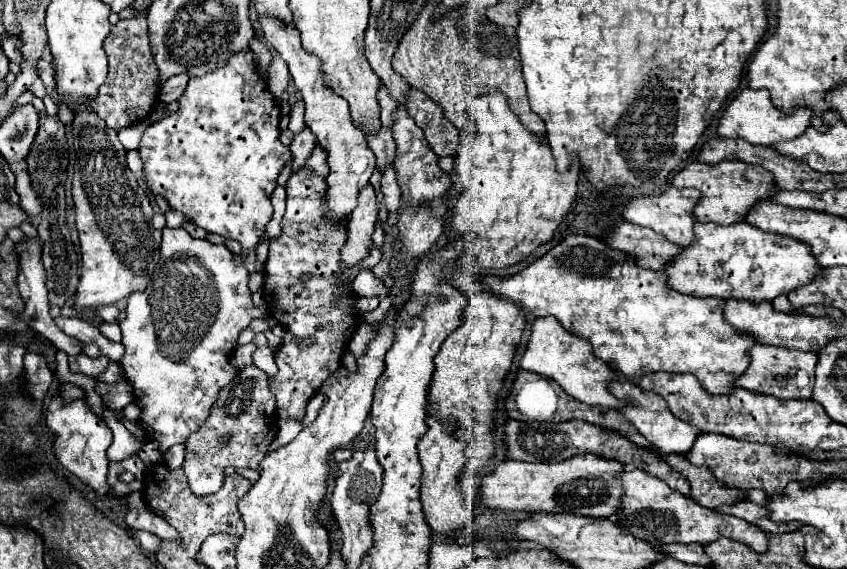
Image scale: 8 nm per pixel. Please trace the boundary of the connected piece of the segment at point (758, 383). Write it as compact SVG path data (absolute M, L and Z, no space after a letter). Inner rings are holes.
M755 344L751 348L751 364L743 376L737 378L737 386L761 394L775 396L779 400L809 400L813 394L813 378L815 378L815 366L817 366L817 354L815 352L803 352L803 350L789 350L779 346L765 346ZM805 372L809 376L809 382L801 388L797 384L797 374Z

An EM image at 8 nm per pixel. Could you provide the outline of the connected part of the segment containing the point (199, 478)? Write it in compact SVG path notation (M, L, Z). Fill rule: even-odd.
M245 366L233 382L229 382L227 386L221 388L221 394L217 396L217 402L213 404L209 418L201 424L201 430L191 434L189 442L185 442L183 472L189 478L189 486L193 490L193 494L205 496L205 494L217 492L221 488L223 470L227 466L255 470L261 464L261 460L265 458L267 446L275 440L277 432L279 432L279 422L275 416L275 398L273 398L273 392L269 390L269 376L263 370L259 370L257 366Z

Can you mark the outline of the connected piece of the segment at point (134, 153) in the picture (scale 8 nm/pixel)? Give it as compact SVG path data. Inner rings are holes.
M138 150L127 151L126 162L128 168L138 176L144 176L143 162L140 158Z

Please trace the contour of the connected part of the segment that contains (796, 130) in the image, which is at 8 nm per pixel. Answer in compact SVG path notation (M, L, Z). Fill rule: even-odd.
M747 88L741 90L737 98L725 106L725 114L719 120L717 132L723 138L743 138L753 146L773 146L777 142L785 142L801 136L811 126L811 118L813 118L813 110L807 110L807 106L795 106L793 114L785 114L773 106L767 90Z

